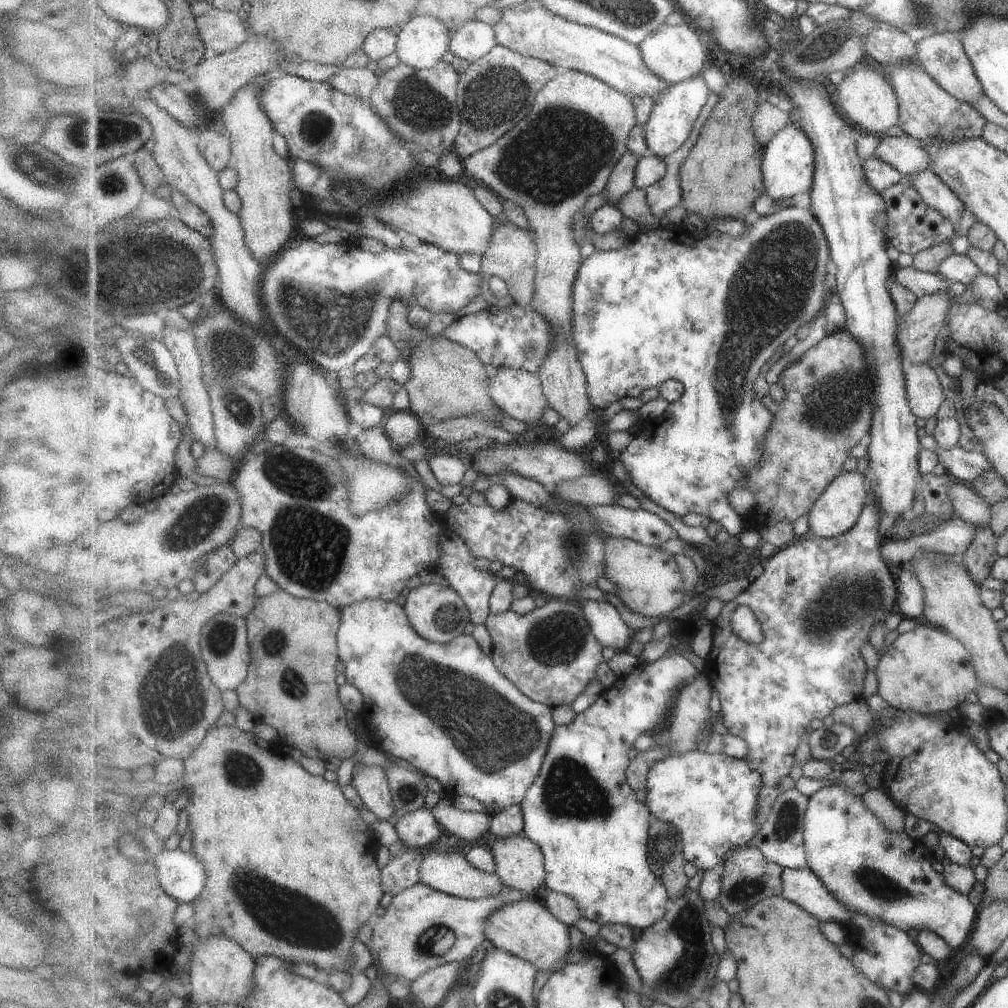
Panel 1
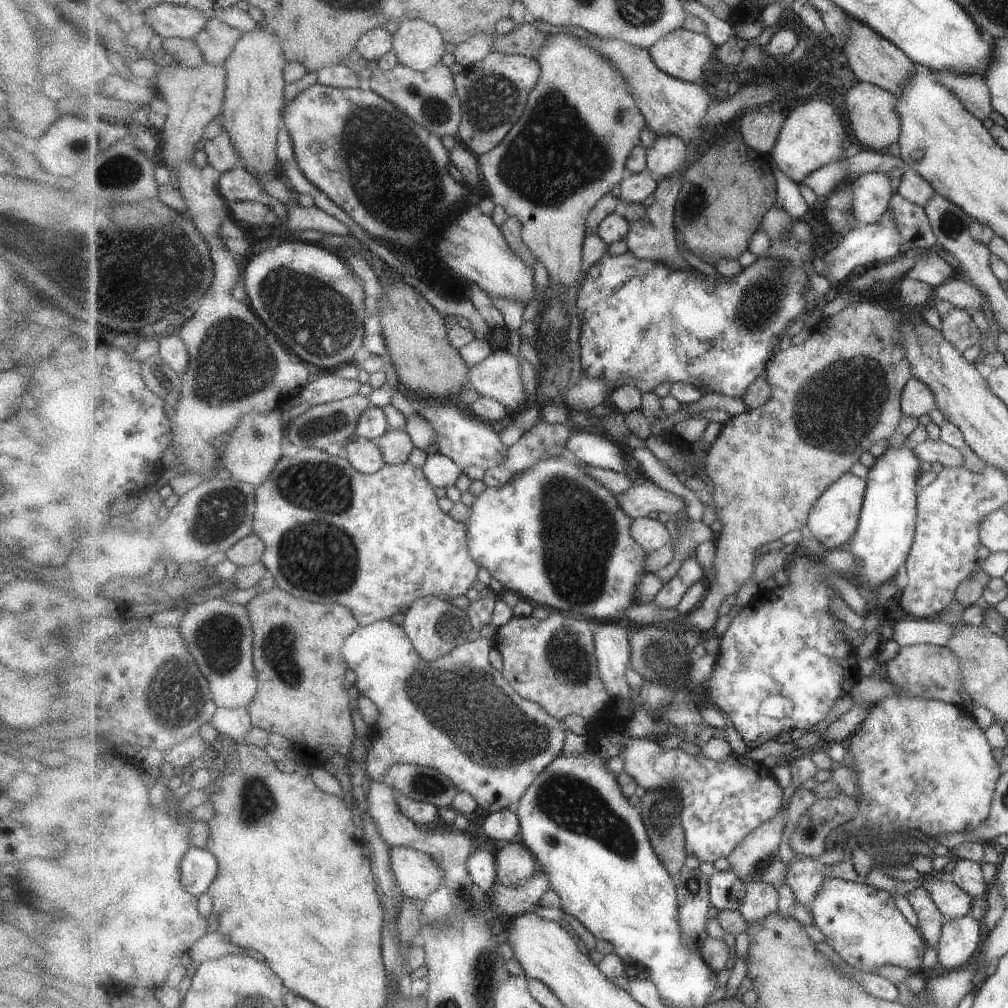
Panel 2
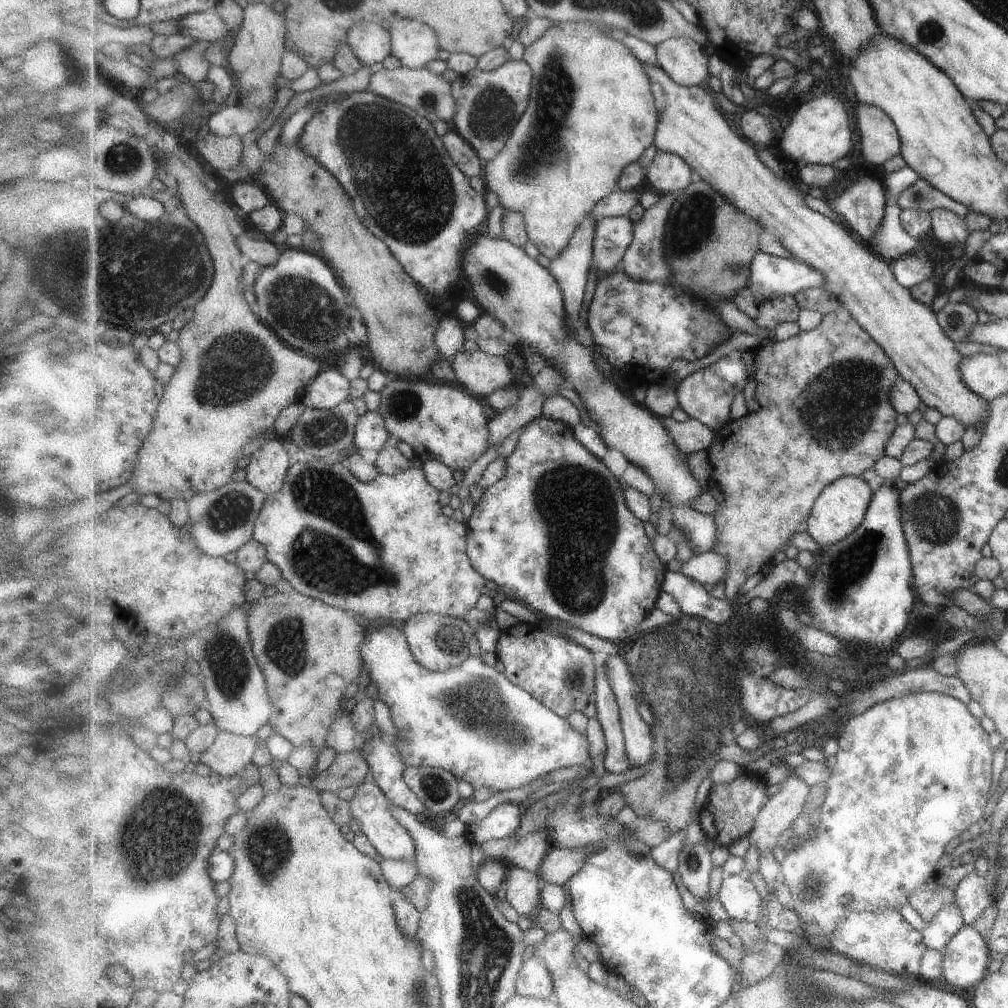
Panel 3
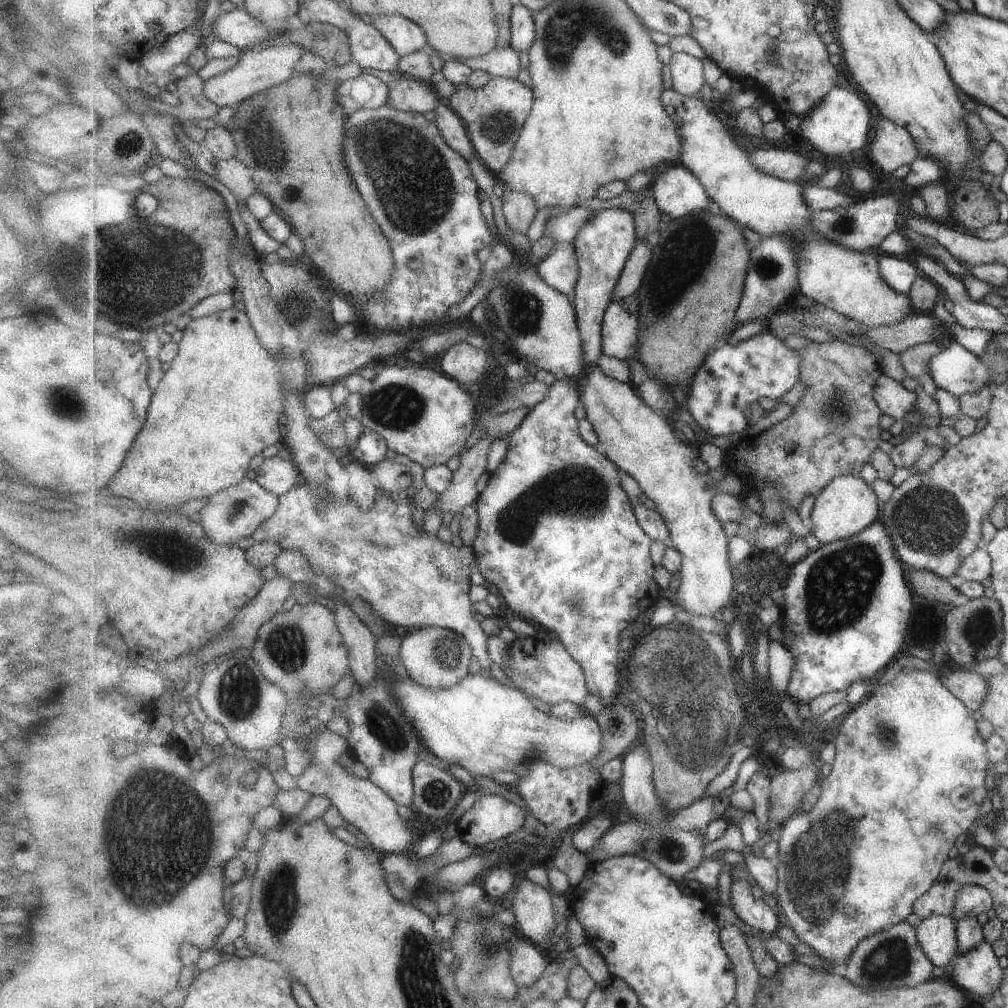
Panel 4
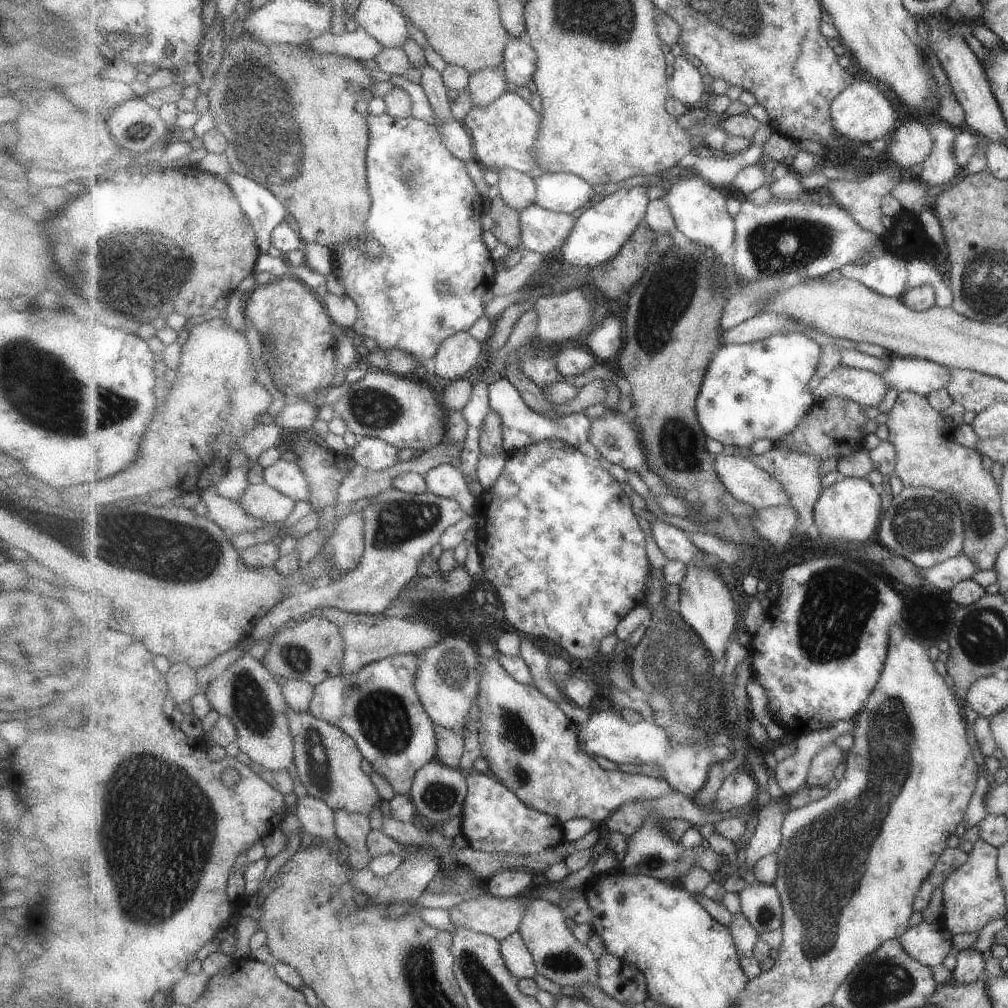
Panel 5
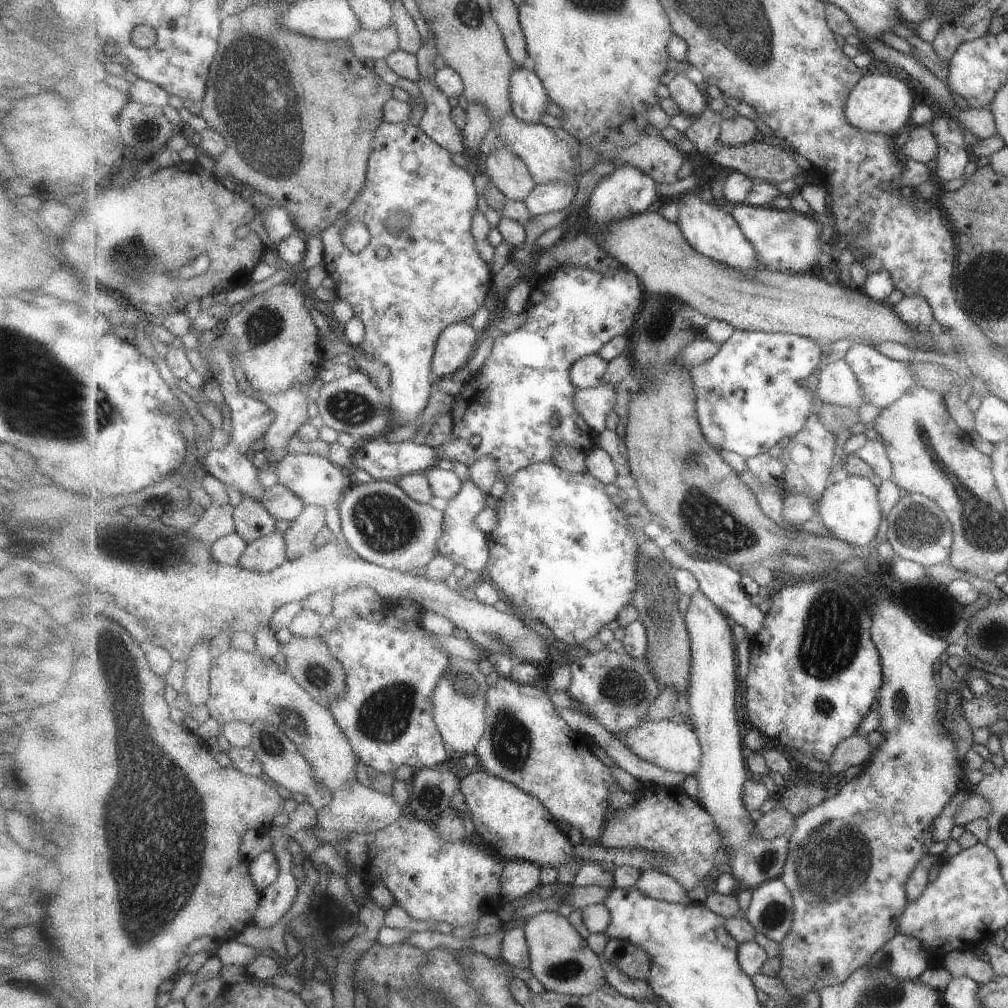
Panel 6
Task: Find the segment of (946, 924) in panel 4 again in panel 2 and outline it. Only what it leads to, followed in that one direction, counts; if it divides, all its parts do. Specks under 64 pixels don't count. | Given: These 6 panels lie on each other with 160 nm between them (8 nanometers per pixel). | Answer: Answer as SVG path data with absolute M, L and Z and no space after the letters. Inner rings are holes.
M932 879L923 884L944 916L943 924L949 919L965 916L972 907L972 894L954 880Z

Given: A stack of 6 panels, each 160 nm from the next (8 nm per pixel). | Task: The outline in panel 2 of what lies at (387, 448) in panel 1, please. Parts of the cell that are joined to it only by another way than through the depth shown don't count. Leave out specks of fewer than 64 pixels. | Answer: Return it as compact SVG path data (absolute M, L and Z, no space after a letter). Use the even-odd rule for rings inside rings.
M353 438L345 445L346 459L362 473L374 473L386 465L386 460L377 441Z

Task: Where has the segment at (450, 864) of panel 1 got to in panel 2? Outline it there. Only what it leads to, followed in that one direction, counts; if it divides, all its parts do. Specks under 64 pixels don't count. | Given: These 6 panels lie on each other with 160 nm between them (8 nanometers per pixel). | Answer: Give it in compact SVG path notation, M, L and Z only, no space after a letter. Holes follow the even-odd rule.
M394 845L391 847L390 860L392 871L404 897L423 901L444 882L445 871L440 869L440 864L434 861L429 853L411 847Z

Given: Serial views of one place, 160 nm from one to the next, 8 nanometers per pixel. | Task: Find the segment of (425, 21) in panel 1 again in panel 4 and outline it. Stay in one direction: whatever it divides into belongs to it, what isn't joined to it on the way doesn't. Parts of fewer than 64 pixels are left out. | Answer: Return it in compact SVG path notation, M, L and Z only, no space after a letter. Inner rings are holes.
M387 13L373 18L372 24L385 35L385 38L388 38L402 57L427 50L429 46L428 35L423 28L404 16Z

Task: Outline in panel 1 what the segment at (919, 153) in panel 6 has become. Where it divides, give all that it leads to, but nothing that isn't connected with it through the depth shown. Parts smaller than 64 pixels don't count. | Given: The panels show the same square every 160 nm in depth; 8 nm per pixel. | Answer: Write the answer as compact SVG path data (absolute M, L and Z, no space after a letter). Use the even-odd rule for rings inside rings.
M869 60L846 73L836 87L836 93L841 110L863 132L882 139L887 136L887 130L891 130L895 125L899 126L900 103L896 90L892 83L885 78L885 75Z

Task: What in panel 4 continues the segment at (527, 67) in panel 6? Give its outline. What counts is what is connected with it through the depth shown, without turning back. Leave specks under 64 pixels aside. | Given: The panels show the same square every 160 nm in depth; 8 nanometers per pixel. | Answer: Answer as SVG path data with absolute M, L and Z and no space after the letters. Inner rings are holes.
M515 3L510 16L511 46L519 53L529 52L536 37L536 20L526 6Z

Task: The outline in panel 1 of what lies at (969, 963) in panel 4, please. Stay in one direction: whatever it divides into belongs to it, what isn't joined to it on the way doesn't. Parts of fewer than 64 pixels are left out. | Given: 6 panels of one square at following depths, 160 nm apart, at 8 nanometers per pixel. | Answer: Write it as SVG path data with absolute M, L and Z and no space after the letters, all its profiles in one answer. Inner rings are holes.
M828 785L810 796L805 815L804 843L808 854L808 867L828 886L828 889L852 911L880 919L905 932L909 930L936 932L955 951L969 944L976 928L981 908L971 902L969 895L946 885L944 874L936 872L933 860L919 858L909 848L914 839L905 831L889 830L856 795L841 785Z

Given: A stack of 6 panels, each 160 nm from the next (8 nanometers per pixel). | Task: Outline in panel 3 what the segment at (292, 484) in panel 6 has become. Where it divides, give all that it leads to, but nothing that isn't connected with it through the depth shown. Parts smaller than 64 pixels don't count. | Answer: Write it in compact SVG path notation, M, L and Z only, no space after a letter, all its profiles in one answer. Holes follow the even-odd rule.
M273 436L263 442L245 467L245 480L266 494L281 490L289 467L293 463L290 452L285 447L284 438Z

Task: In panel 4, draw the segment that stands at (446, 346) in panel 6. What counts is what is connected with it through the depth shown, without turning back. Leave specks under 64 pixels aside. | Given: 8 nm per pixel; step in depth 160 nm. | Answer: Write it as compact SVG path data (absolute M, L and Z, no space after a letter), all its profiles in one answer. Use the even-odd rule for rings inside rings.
M464 340L451 345L440 359L441 370L460 384L477 384L483 378L487 364L489 354L485 347L475 348Z

